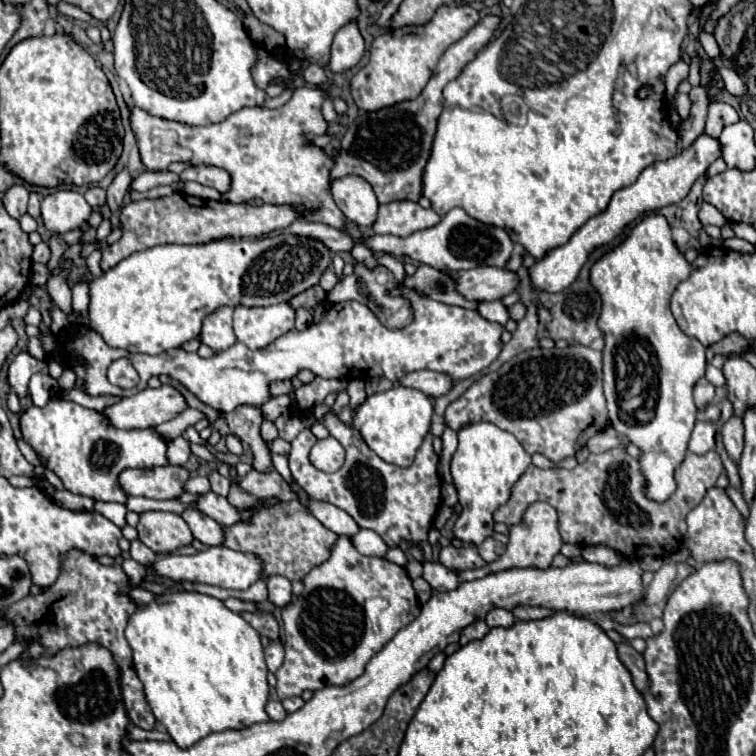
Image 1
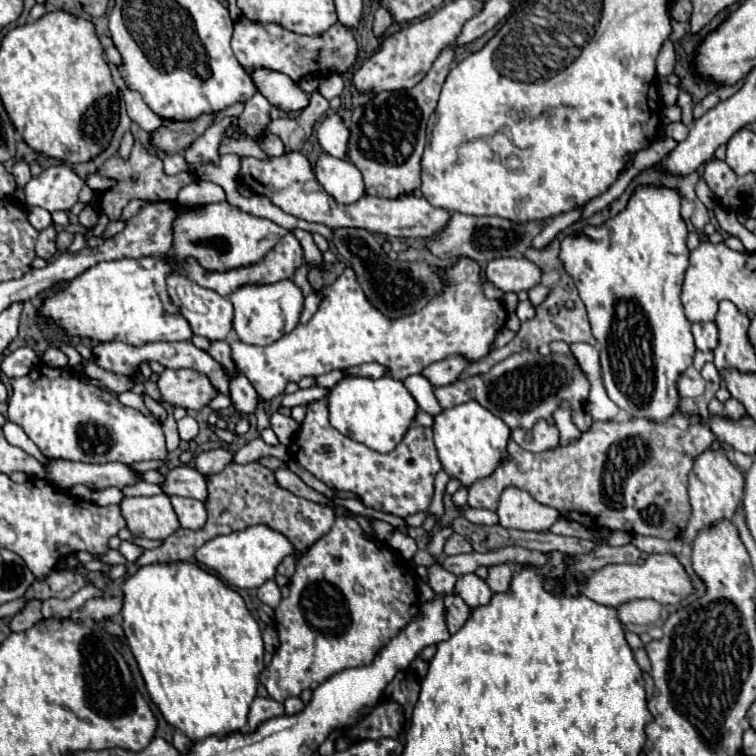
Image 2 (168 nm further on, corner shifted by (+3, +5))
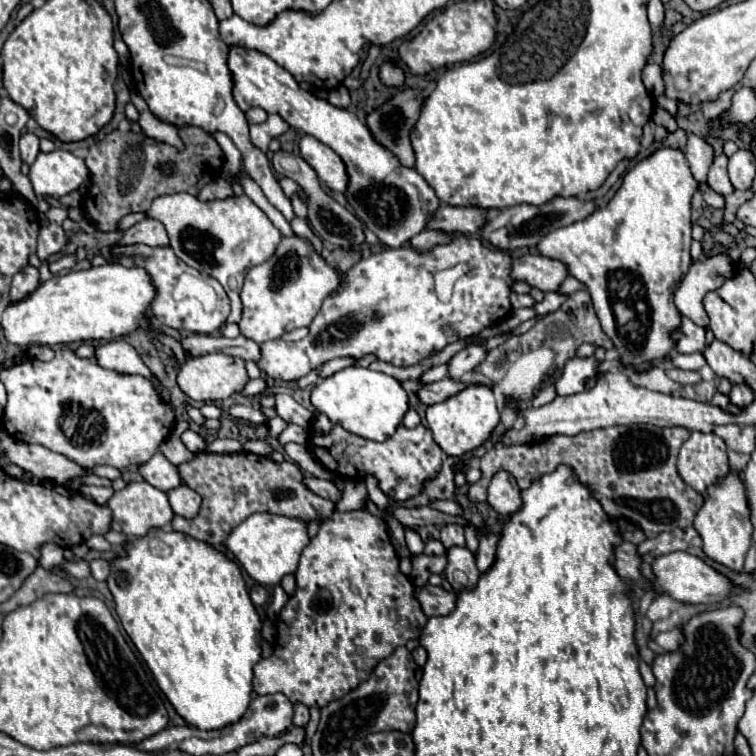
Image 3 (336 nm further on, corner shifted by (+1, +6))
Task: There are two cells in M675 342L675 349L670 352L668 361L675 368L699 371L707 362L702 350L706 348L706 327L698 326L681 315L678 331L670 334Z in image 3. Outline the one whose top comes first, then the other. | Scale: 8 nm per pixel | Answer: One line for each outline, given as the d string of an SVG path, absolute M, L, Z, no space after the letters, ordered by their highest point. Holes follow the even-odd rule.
M681 315L678 331L670 334L675 342L675 351L680 354L702 353L706 348L706 327L698 326L693 321Z
M675 349L670 352L668 361L675 368L691 371L699 371L707 364L703 353L696 352L691 354L680 354L680 352L676 352Z

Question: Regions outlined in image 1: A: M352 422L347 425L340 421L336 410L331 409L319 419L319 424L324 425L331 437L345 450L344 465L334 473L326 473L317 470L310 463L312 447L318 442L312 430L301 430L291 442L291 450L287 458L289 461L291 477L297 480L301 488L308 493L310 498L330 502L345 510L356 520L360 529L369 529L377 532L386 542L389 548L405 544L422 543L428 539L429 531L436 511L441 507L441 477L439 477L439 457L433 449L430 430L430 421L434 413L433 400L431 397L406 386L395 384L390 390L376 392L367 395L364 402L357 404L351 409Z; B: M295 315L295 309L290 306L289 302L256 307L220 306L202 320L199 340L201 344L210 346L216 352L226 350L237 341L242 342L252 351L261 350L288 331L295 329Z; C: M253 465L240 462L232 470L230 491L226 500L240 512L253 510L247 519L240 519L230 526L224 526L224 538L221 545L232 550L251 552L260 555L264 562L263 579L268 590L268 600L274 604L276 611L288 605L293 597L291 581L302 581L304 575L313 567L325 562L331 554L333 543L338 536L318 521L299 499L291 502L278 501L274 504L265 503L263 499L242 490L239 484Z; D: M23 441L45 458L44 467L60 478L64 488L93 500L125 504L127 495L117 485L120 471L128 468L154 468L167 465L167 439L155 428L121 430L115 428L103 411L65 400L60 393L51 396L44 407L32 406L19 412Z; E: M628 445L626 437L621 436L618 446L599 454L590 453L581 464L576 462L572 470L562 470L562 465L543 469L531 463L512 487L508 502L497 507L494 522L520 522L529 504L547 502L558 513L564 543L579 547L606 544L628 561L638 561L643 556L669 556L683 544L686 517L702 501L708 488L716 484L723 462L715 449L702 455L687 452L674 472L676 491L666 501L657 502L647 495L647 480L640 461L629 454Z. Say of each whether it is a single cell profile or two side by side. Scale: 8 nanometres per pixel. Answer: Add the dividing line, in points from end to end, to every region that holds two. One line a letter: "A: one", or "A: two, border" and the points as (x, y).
A: two, border (351, 424), (370, 449), (385, 461), (400, 466), (411, 462), (428, 432)
B: two, border (234, 307), (232, 330), (237, 340)
C: two, border (264, 578), (268, 575), (279, 574), (290, 581)
D: one
E: one

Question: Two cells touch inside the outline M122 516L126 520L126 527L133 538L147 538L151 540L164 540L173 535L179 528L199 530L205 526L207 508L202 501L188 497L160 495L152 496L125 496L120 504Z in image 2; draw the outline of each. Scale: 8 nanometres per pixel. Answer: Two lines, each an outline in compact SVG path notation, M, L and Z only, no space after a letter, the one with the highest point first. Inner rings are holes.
M164 492L152 496L125 496L120 507L133 538L164 540L181 528L170 496Z
M170 496L170 501L181 528L199 530L205 526L208 514L202 501L179 496Z

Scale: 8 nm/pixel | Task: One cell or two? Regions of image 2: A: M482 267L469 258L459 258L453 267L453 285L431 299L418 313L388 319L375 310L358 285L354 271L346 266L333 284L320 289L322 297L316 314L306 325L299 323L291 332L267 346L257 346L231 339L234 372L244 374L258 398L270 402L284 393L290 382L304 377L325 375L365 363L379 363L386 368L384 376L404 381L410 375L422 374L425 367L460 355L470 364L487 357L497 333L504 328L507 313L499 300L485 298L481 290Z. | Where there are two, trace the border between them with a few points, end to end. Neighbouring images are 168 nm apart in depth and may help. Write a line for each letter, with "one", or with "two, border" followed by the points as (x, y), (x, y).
A: one

